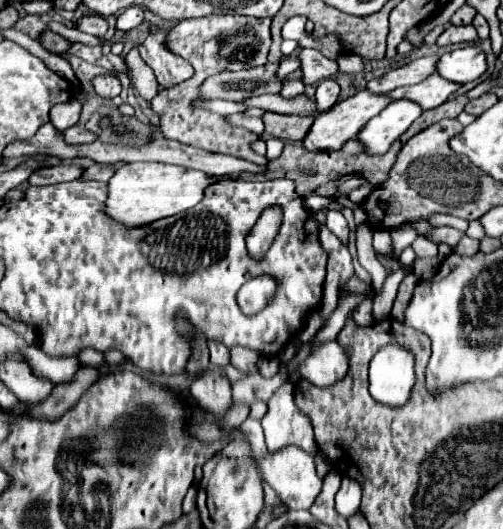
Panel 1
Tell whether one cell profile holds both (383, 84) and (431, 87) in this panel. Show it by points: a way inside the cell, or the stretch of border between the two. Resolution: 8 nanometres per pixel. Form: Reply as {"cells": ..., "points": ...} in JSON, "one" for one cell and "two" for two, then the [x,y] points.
{"cells":"two","points":[[387,94],[399,87],[416,85],[427,79],[429,75],[434,75],[437,72]]}

